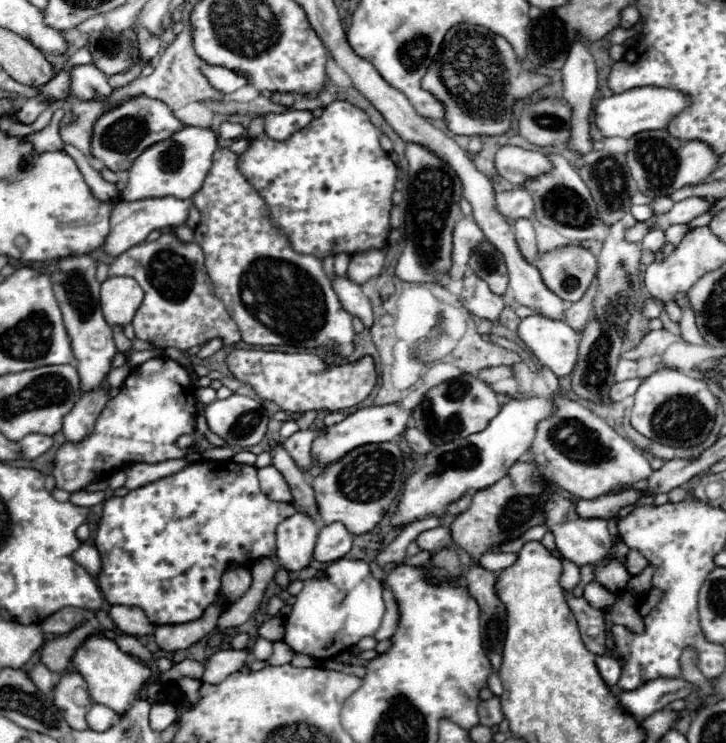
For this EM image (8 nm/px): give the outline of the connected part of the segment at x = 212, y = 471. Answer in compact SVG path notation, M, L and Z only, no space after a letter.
M233 460L193 462L173 476L105 502L95 536L101 554L97 582L109 604L137 606L155 626L199 620L211 604L221 602L221 578L231 564L251 568L255 560L275 556L275 528L295 512L291 502L275 502L261 492L255 466Z

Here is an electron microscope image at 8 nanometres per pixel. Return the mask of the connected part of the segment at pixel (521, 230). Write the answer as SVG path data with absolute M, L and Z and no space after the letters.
M519 218L515 222L515 236L517 236L517 244L521 254L529 260L535 262L537 256L537 244L535 244L535 230L533 230L533 222L529 218Z

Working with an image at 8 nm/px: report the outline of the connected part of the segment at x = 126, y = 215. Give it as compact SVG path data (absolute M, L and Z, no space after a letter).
M149 198L149 200L115 200L113 210L111 210L111 232L107 236L107 240L103 242L103 252L107 256L119 256L123 254L127 248L133 248L137 244L141 244L153 230L159 228L173 228L179 224L185 224L187 220L187 212L189 212L189 204L191 200L177 200L177 198Z

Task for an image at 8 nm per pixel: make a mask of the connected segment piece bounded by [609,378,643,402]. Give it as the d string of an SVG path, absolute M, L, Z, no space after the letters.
M631 378L631 380L623 380L623 382L613 384L613 386L611 386L611 392L609 392L611 400L613 400L613 402L619 402L619 400L623 400L623 398L627 398L627 396L633 396L641 382L643 382L643 378Z

